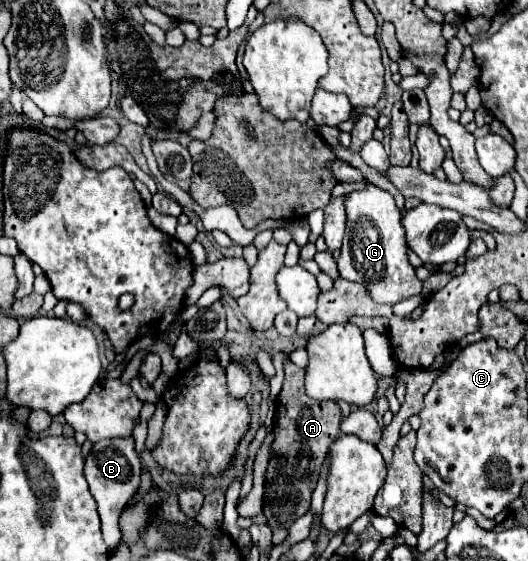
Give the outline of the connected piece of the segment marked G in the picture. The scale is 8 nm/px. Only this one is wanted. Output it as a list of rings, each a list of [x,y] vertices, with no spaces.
[[[376,186],[356,190],[346,196],[346,236],[338,258],[338,272],[350,282],[368,286],[374,302],[394,306],[410,296],[418,296],[422,280],[416,278],[414,266],[408,260],[408,246],[404,228],[400,224],[402,210],[396,206],[394,196]]]

